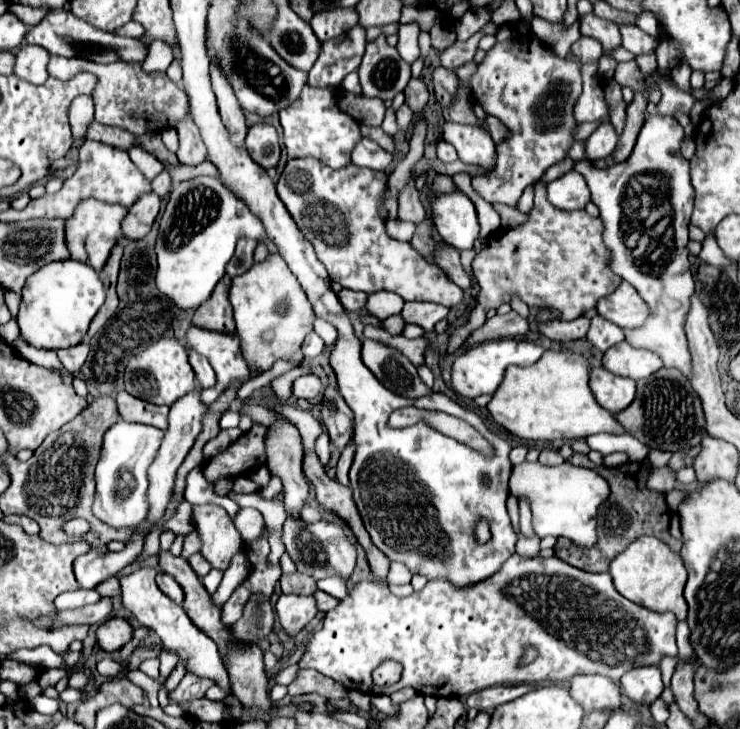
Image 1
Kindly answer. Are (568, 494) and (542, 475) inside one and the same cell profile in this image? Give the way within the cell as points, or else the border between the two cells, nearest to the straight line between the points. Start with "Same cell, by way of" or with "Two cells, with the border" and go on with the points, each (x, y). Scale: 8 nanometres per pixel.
Same cell, by way of (547, 494)

